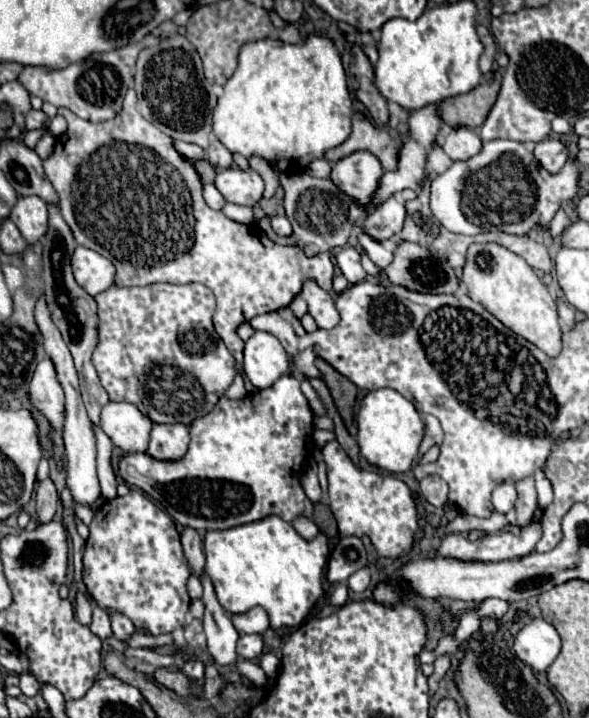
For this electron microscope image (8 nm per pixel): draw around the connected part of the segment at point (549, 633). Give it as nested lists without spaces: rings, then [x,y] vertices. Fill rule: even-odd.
[[[533,617],[513,639],[515,655],[535,671],[547,671],[561,651],[561,639],[555,627],[541,617]]]

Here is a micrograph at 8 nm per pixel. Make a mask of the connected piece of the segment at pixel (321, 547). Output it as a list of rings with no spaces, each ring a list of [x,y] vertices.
[[[267,515],[259,521],[237,525],[223,531],[207,531],[205,535],[205,573],[213,581],[217,599],[221,607],[229,613],[245,613],[251,607],[263,607],[269,613],[269,621],[273,629],[279,627],[299,627],[303,619],[309,615],[311,607],[323,597],[323,569],[329,557],[329,541],[323,531],[317,533],[313,541],[305,541],[291,523],[281,519],[279,515]]]

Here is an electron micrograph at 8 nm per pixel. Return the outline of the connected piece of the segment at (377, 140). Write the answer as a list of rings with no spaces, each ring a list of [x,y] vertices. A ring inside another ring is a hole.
[[[361,113],[353,115],[353,123],[355,125],[353,125],[349,139],[345,143],[329,149],[325,153],[325,159],[329,163],[335,163],[355,151],[369,151],[381,161],[385,171],[393,171],[397,167],[397,145],[389,137],[389,133],[373,127],[371,121]]]

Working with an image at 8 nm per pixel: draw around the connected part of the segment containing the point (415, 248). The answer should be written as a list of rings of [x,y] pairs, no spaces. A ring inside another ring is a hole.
[[[401,241],[395,249],[393,263],[385,269],[393,285],[417,293],[455,293],[457,277],[453,267],[431,255],[427,247]]]

